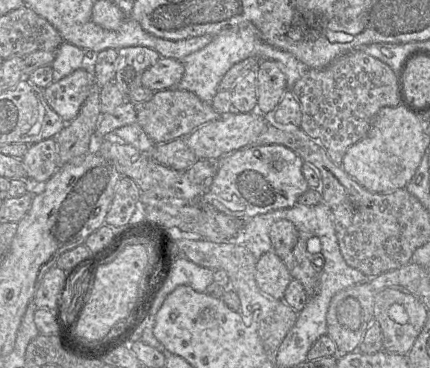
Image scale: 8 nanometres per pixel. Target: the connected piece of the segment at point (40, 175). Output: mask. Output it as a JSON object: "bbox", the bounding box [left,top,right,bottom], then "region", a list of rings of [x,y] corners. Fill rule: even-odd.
{"bbox":[22,138,61,183],"region":[[[49,138],[29,147],[22,159],[27,178],[34,183],[46,183],[61,164],[55,138]]]}

